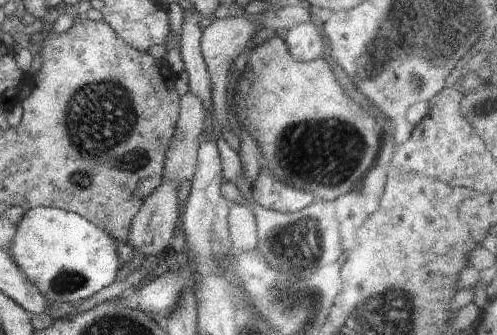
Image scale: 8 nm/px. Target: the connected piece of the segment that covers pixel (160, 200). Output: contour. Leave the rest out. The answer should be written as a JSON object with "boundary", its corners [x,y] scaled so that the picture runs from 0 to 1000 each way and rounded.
{"boundary":[[[326,543],[290,600],[278,636],[270,645],[260,690],[256,728],[266,737],[270,755],[286,755],[292,767],[318,761],[326,743],[334,743],[338,725],[358,725],[358,690],[354,687],[354,660],[358,660],[358,558],[350,543]]]}

